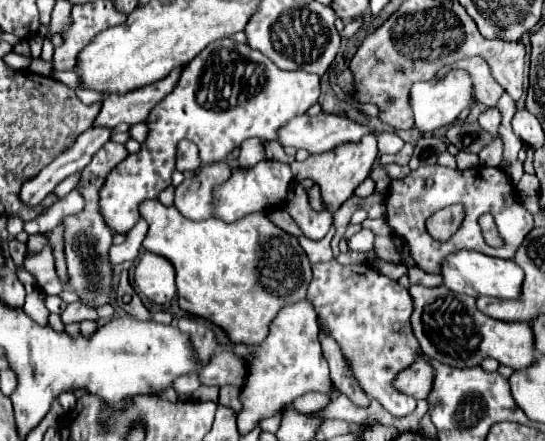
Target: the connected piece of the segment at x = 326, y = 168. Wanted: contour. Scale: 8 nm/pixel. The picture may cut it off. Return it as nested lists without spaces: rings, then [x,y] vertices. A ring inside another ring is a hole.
[[[364,135],[358,143],[344,143],[342,147],[334,147],[334,151],[324,151],[318,155],[310,155],[306,161],[294,161],[290,167],[294,177],[310,177],[320,185],[322,199],[328,205],[328,211],[336,211],[348,197],[352,197],[354,189],[368,177],[374,161],[378,157],[376,135]]]

